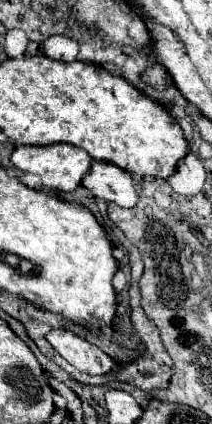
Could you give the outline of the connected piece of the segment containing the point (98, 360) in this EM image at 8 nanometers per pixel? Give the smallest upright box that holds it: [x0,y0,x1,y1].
[46,329,114,375]

